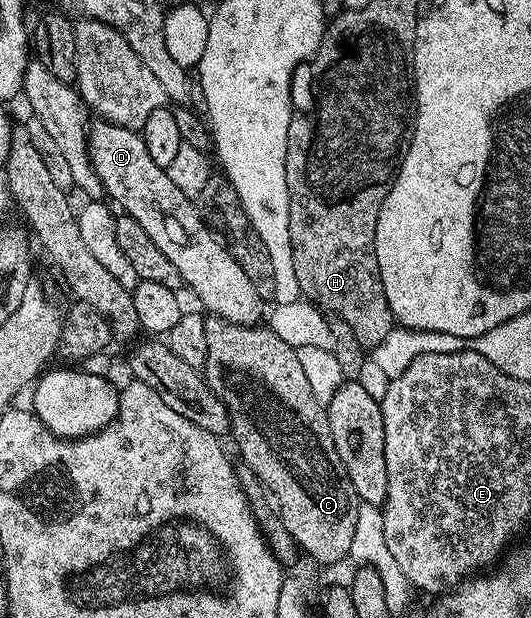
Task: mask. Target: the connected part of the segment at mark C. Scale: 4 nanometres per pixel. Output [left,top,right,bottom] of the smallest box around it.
[201,315,361,563]

